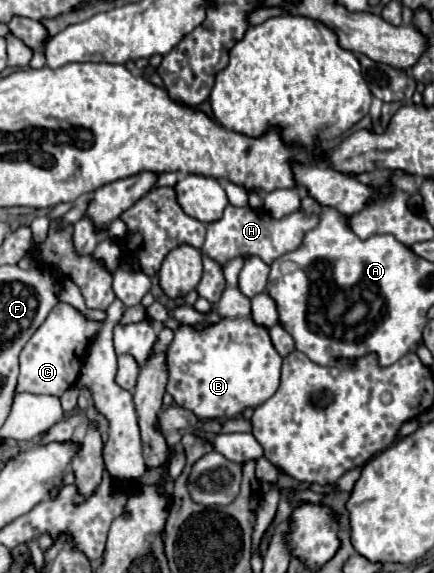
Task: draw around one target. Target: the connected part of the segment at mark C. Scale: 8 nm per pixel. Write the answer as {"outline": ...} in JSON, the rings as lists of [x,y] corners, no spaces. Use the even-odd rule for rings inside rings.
{"outline":[[[56,303],[56,307],[50,311],[46,321],[38,327],[38,331],[28,339],[20,353],[20,377],[16,385],[16,393],[28,391],[28,393],[46,393],[60,397],[64,389],[76,383],[78,371],[80,371],[80,359],[84,359],[84,353],[90,345],[90,339],[100,331],[102,323],[88,321],[82,313],[72,309],[68,303]]]}

